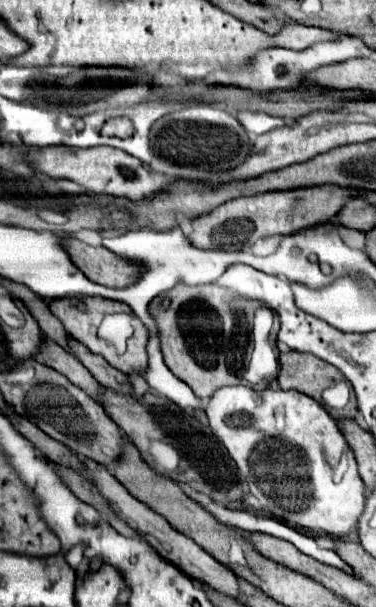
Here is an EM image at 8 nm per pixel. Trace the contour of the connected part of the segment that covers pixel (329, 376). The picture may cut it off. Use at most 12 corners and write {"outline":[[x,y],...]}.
{"outline":[[302,352],[280,354],[278,384],[322,402],[346,380],[332,364]]}

